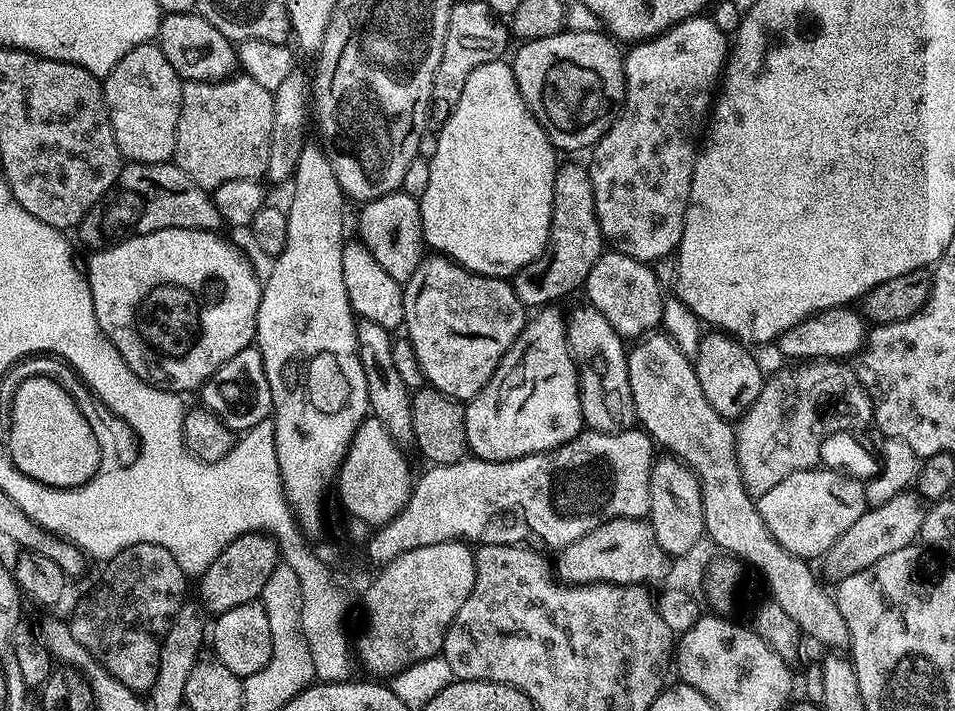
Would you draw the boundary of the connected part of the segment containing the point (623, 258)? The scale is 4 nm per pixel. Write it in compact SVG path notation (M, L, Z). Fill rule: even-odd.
M615 250L605 251L594 262L590 274L584 280L583 291L588 292L587 303L614 326L622 338L643 338L660 324L664 313L665 293L660 292L660 284L649 265L635 260Z

